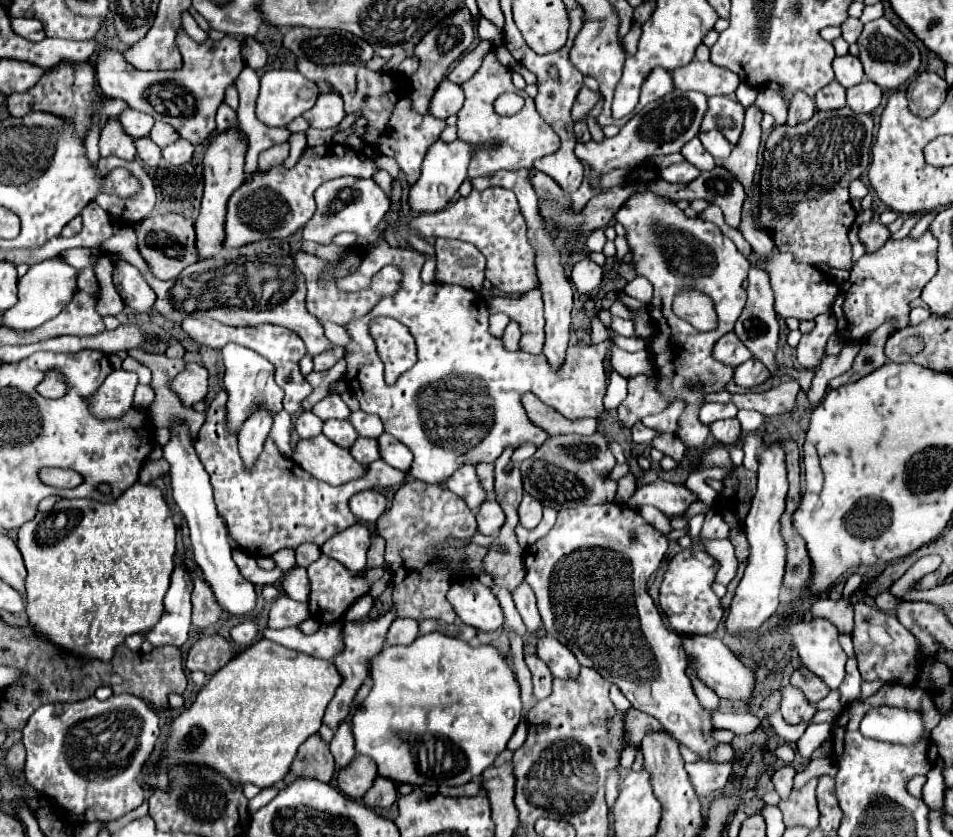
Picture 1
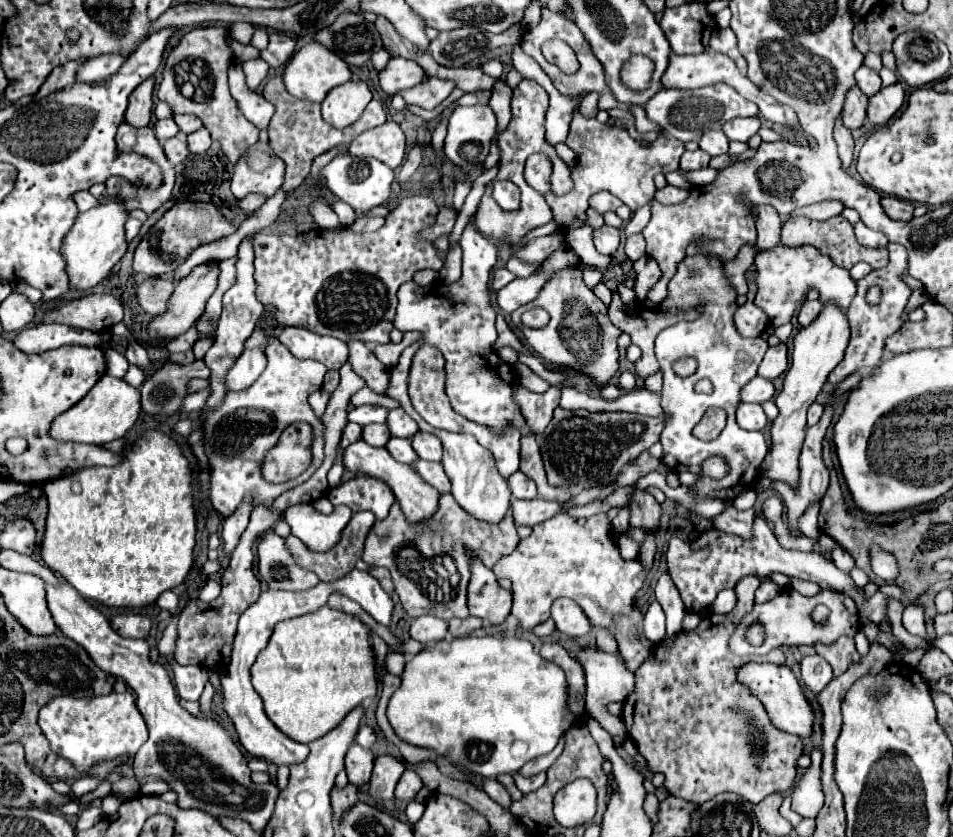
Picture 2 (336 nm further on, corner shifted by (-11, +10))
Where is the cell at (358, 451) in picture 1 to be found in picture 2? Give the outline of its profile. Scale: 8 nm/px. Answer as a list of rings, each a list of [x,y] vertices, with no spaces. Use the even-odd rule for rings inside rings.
[[[390,438],[386,444],[386,450],[392,454],[392,458],[396,458],[398,462],[414,462],[418,456],[414,452],[414,448],[410,448],[410,440],[404,438]]]

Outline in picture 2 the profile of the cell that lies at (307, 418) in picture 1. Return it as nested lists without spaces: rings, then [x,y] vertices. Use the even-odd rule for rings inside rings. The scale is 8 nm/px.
[[[348,422],[348,424],[346,424],[346,428],[344,428],[344,432],[342,432],[342,440],[340,440],[340,446],[342,446],[342,448],[346,448],[346,446],[348,446],[348,444],[352,444],[354,440],[358,440],[358,438],[360,438],[360,432],[362,432],[360,424]]]

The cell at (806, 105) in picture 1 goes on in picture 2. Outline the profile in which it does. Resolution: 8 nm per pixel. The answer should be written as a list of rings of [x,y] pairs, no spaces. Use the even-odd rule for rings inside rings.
[[[836,118],[834,122],[834,140],[838,144],[838,154],[842,160],[842,166],[848,168],[852,162],[852,150],[854,150],[854,138],[852,132],[842,124],[840,118]]]

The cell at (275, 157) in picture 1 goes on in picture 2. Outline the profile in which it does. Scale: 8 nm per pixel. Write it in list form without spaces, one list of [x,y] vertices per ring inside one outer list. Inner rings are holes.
[[[250,194],[250,196],[246,196],[244,200],[240,200],[238,206],[240,206],[242,210],[246,210],[246,212],[254,212],[254,210],[258,210],[266,200],[267,198],[260,194]]]

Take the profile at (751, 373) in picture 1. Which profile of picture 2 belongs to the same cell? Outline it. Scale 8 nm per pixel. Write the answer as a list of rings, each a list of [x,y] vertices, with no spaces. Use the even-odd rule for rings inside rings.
[[[778,344],[778,346],[770,346],[766,350],[766,356],[758,368],[758,376],[766,378],[766,380],[774,380],[780,374],[784,374],[784,370],[788,368],[788,358],[786,358],[786,344]]]

